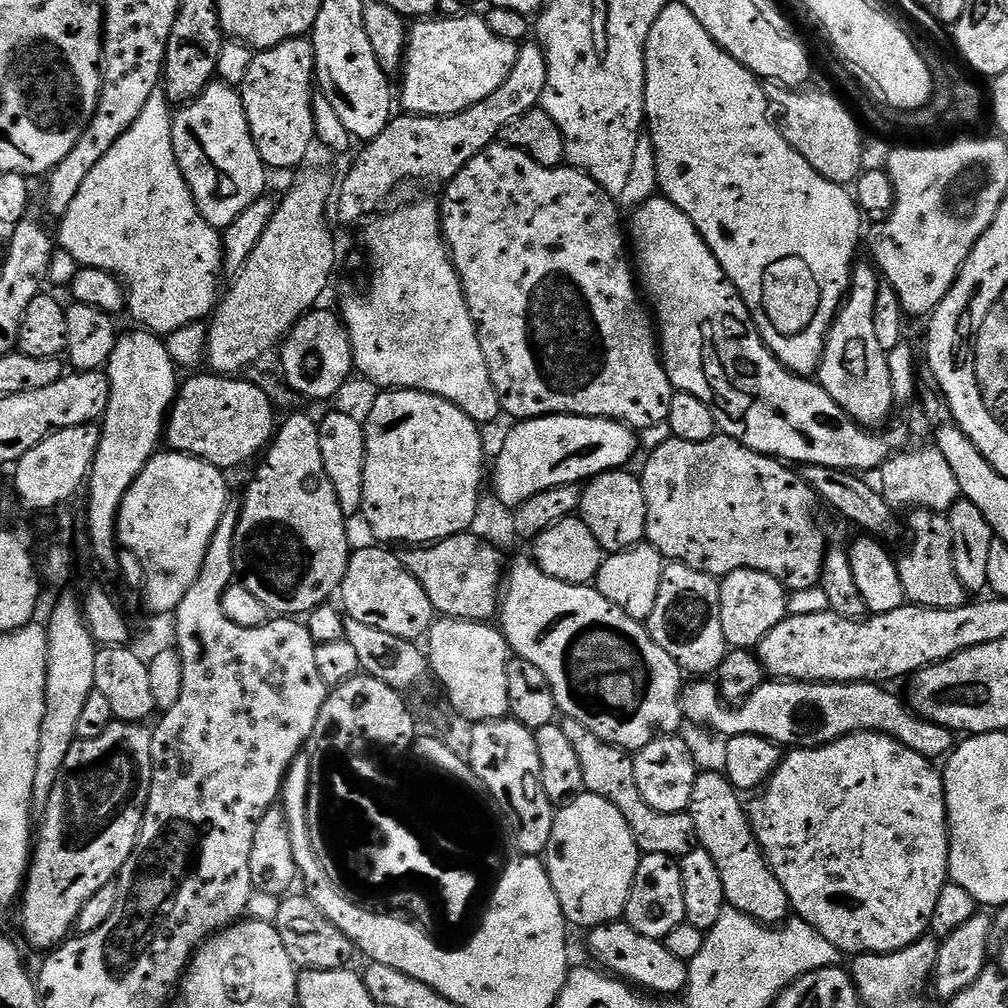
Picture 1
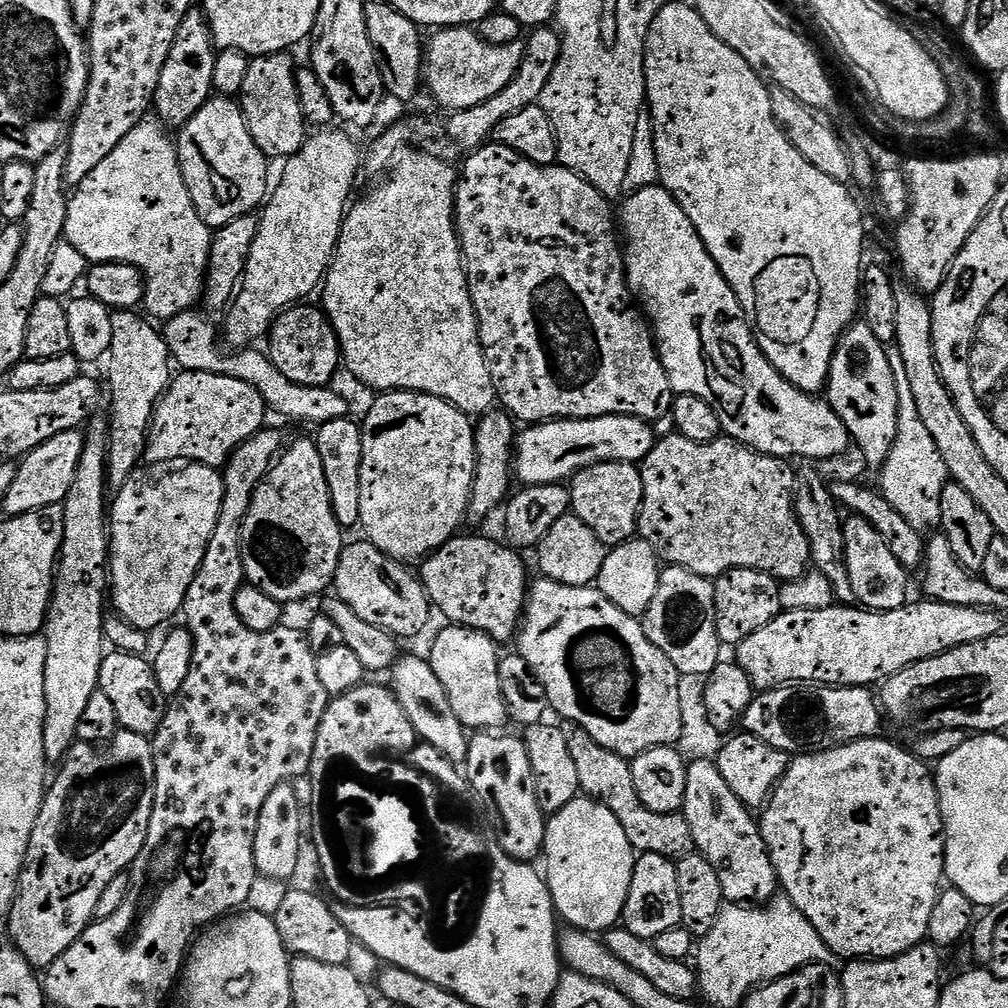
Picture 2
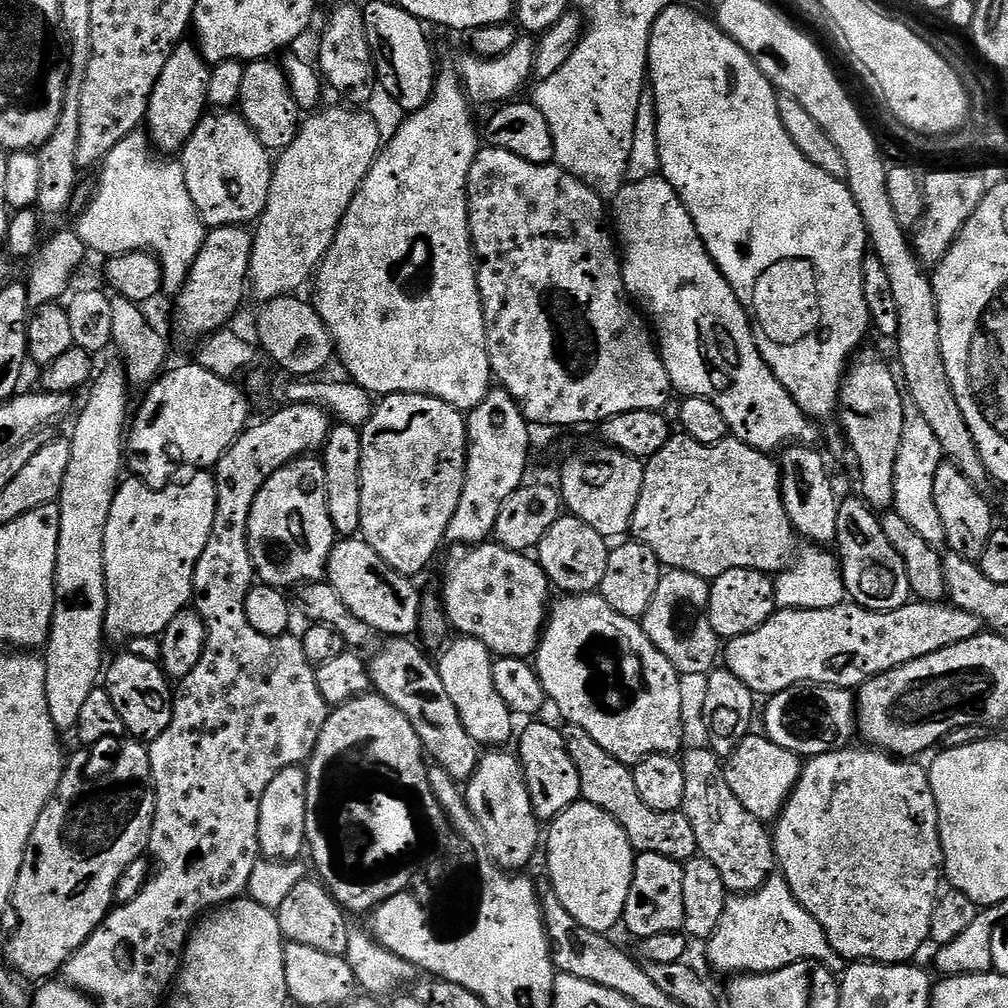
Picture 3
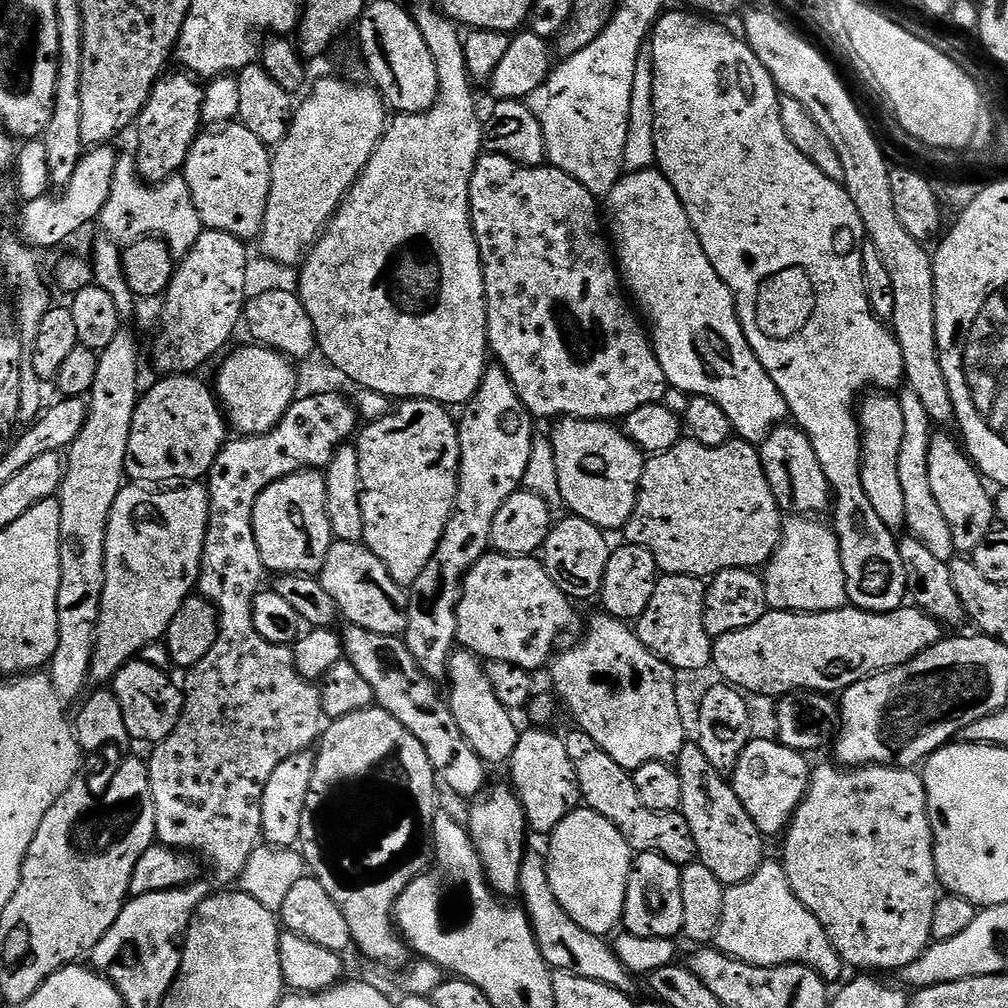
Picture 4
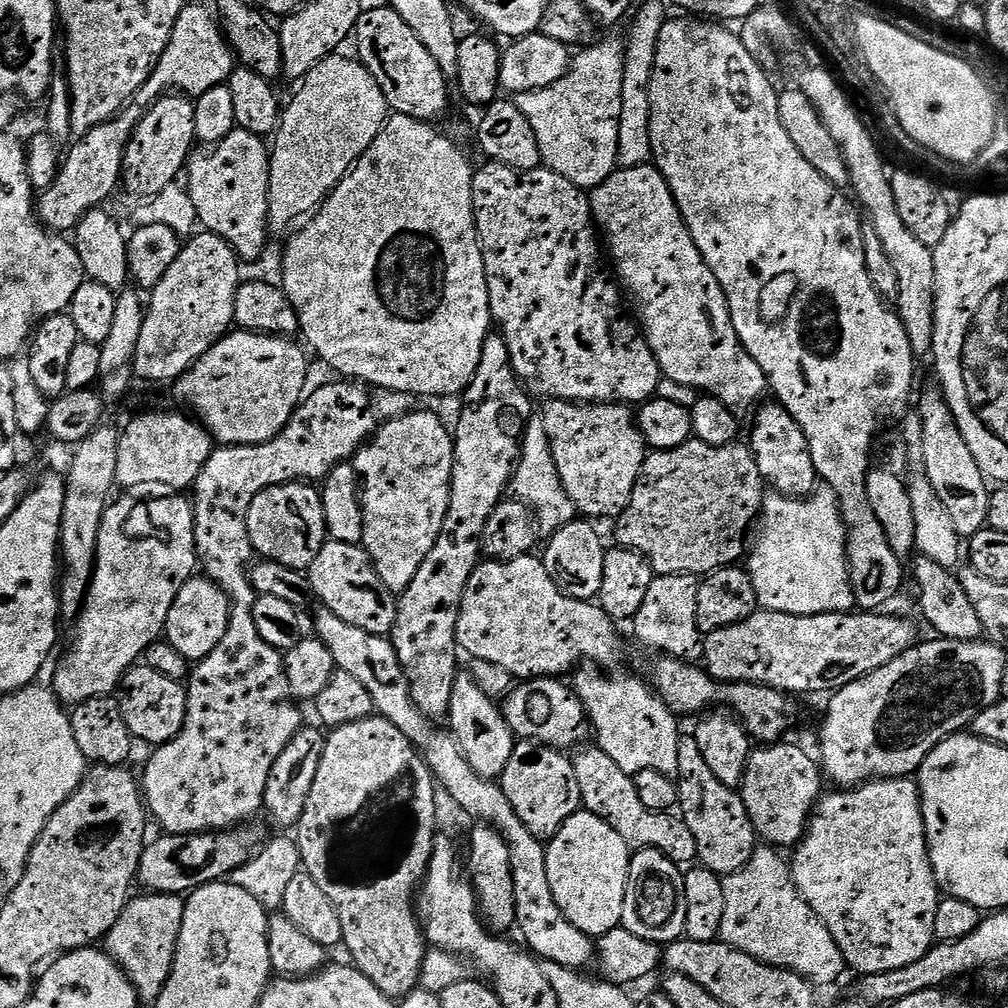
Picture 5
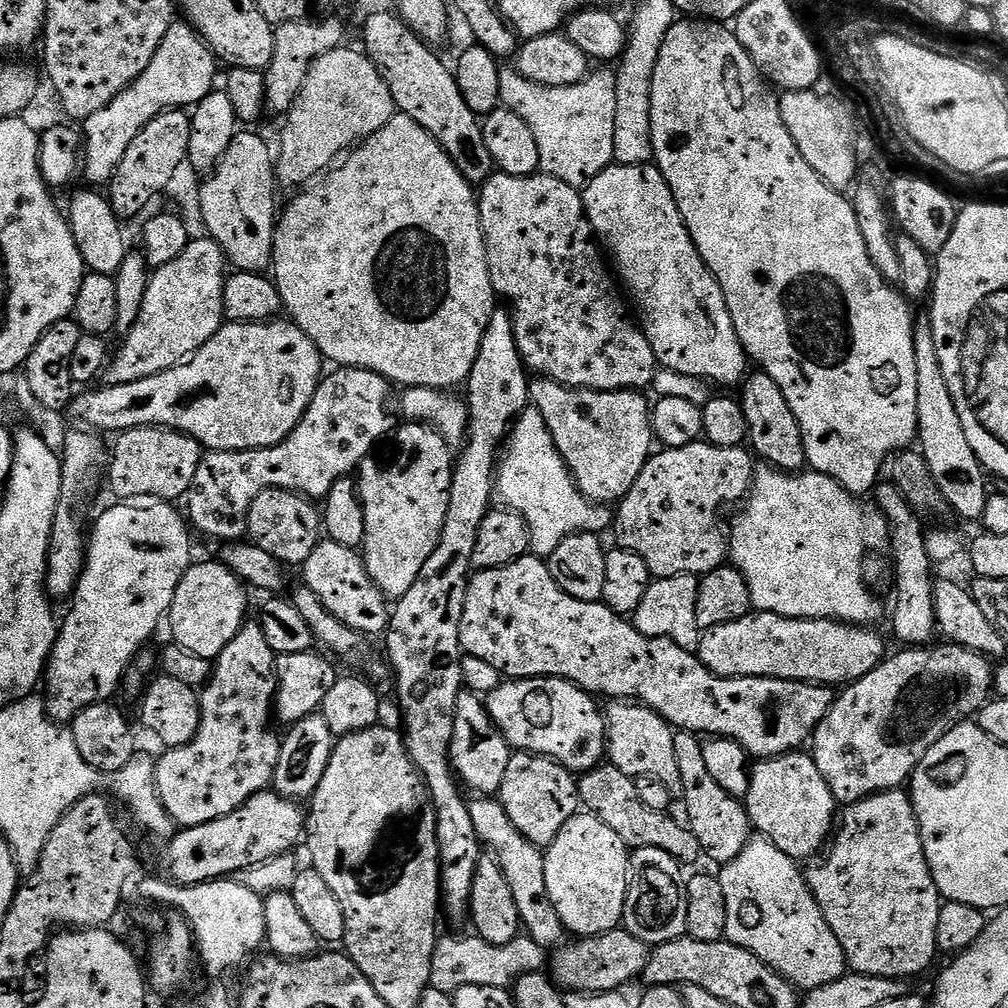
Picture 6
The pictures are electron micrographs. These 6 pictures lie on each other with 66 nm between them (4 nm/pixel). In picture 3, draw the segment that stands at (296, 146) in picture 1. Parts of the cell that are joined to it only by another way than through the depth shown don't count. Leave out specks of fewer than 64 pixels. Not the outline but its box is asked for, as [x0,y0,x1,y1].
[238,59,302,154]

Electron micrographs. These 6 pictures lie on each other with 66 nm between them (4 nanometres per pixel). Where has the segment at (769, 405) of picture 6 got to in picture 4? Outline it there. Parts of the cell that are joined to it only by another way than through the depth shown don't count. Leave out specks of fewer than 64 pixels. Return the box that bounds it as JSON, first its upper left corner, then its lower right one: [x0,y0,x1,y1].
[758,422,834,516]

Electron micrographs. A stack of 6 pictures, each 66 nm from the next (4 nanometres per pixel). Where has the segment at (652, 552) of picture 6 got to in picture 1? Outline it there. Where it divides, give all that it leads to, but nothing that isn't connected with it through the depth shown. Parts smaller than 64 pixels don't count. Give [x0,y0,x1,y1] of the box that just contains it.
[642,434,826,592]

